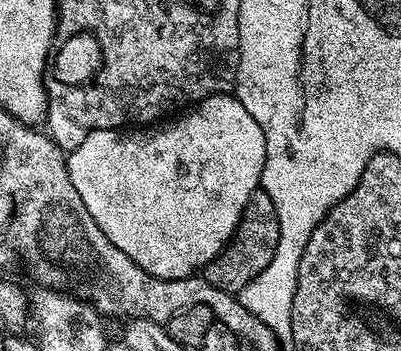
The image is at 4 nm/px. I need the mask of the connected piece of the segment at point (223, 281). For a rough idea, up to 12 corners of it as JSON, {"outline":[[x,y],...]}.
{"outline":[[259,188],[229,244],[204,267],[212,288],[236,296],[279,244],[280,216]]}

